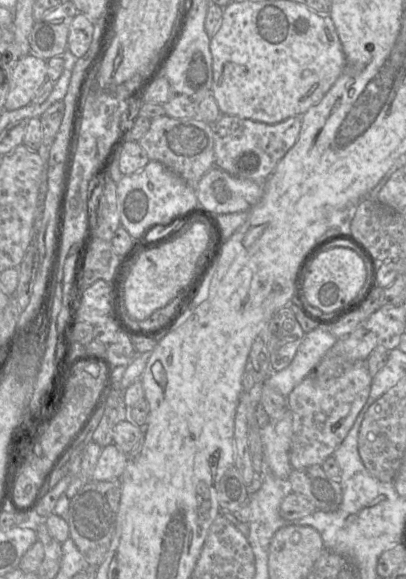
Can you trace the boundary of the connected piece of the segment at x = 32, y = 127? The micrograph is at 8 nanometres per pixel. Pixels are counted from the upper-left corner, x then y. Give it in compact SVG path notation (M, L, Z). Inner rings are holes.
M63 100L54 102L39 118L31 118L27 122L23 145L32 151L40 149L44 144L51 147L64 116Z

